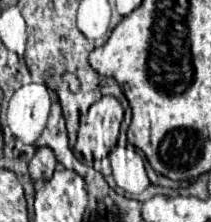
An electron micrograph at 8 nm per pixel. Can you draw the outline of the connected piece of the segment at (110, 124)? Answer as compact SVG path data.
M105 95L89 107L85 117L89 115L93 115L93 119L81 121L75 145L85 160L93 161L107 157L115 147L124 119L124 109L115 97Z

